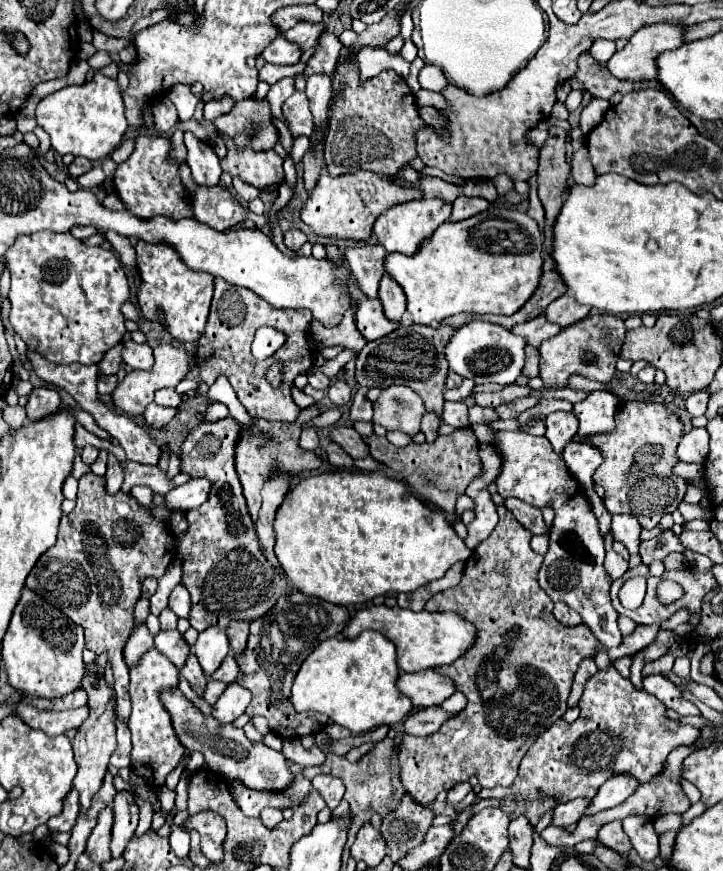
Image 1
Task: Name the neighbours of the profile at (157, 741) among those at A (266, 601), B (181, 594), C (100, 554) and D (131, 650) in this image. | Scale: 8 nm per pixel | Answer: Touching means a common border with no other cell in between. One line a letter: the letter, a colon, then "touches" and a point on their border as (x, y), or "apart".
A: apart
B: apart
C: touches (129, 696)
D: touches (141, 658)

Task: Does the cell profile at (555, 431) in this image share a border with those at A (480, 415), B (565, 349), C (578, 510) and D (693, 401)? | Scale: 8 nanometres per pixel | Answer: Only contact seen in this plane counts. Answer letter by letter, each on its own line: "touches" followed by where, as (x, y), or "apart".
A: apart
B: apart
C: touches (551, 445)
D: apart

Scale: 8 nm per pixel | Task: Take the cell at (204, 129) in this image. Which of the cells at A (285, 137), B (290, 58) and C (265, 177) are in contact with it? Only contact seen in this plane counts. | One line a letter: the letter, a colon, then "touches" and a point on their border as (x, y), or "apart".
A: apart
B: apart
C: touches (227, 150)

